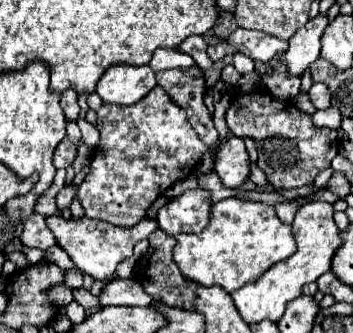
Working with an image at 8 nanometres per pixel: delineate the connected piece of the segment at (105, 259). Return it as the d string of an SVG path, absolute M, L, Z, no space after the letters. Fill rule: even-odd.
M62 214L46 216L46 224L52 230L52 234L56 236L56 244L70 256L70 260L84 274L92 274L94 280L112 278L114 272L116 272L116 266L124 258L132 256L134 244L144 240L144 238L148 238L158 228L158 222L150 220L150 218L142 218L142 222L138 222L136 226L120 228L120 226L102 222L102 220L94 220L94 218L88 218L88 216L82 216L80 220L76 220L76 218L66 220Z

